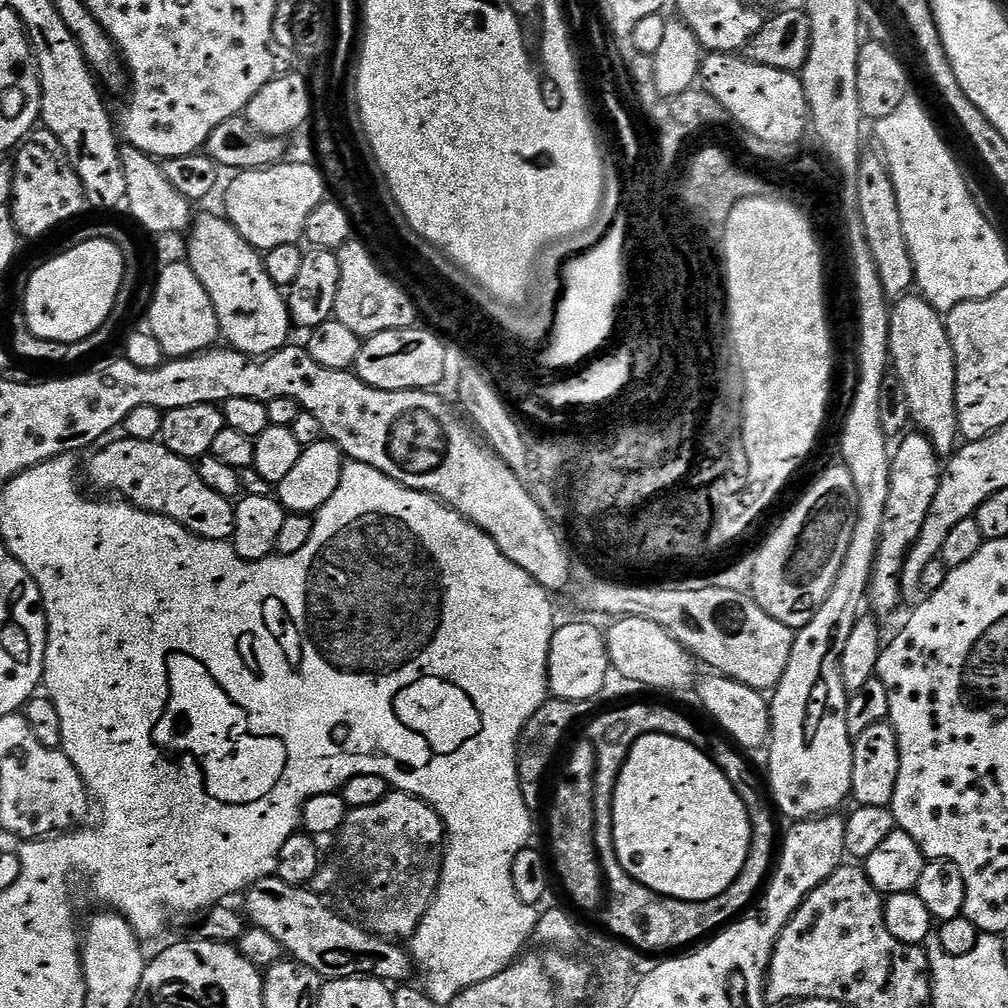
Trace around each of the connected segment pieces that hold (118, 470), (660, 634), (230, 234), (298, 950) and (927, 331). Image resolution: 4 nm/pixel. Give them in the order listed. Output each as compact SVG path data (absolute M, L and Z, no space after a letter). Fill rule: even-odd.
M119 439L97 447L88 460L88 480L100 491L97 493L115 494L143 512L170 518L201 540L231 541L236 521L233 501L214 494L214 490L202 482L199 467L193 461L166 450L159 439Z
M622 616L611 621L606 628L608 638L608 657L615 671L620 671L628 680L636 684L645 684L648 688L669 688L676 692L679 688L688 688L697 683L697 661L678 641L658 622L646 618Z
M220 214L217 216L197 215L190 225L186 239L188 239L186 263L194 270L198 282L202 282L206 294L210 294L210 302L214 302L221 337L236 351L257 358L268 356L285 347L289 343L288 335L294 332L292 316L288 312L285 293L272 281L270 274L266 274L261 253L252 248L250 242L246 242L242 234L238 234L236 227Z
M269 878L252 885L244 898L243 911L247 919L255 927L266 930L266 934L278 938L291 959L310 966L310 970L317 972L325 981L349 980L358 976L385 982L408 982L412 972L414 976L412 954L403 943L375 936L339 911L331 912L315 891L286 886L286 882Z
M919 294L899 297L890 311L890 364L906 390L915 427L928 435L937 452L951 453L958 444L956 355L950 346L945 317L935 312Z

